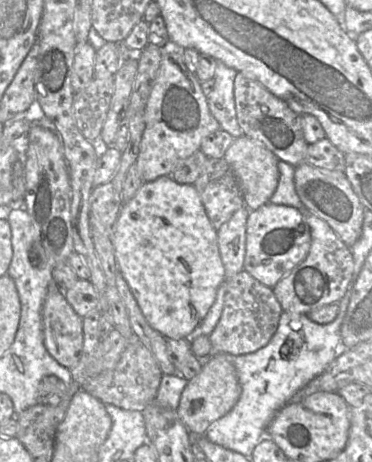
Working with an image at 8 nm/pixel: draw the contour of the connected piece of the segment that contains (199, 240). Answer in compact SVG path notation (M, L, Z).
M164 175L154 181L144 182L134 197L120 210L112 233L112 244L119 272L126 280L138 306L148 324L166 339L183 339L203 321L212 307L218 288L226 279L225 268L218 247L218 231L213 227L193 184L177 183L170 175Z

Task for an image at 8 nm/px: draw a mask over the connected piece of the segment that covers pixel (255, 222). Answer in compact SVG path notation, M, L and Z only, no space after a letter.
M268 202L249 212L244 270L273 289L284 276L307 257L310 245L310 228L303 214L295 207Z

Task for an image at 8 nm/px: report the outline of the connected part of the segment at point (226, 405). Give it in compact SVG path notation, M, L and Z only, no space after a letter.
M214 353L201 372L188 381L182 392L176 413L192 436L204 435L209 425L230 412L241 396L236 369L227 355L231 354Z

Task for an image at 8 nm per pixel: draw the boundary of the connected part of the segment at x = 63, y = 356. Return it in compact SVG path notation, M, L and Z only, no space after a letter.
M55 283L49 287L42 307L44 345L49 354L62 366L71 369L79 359L83 347L82 318L79 317Z

